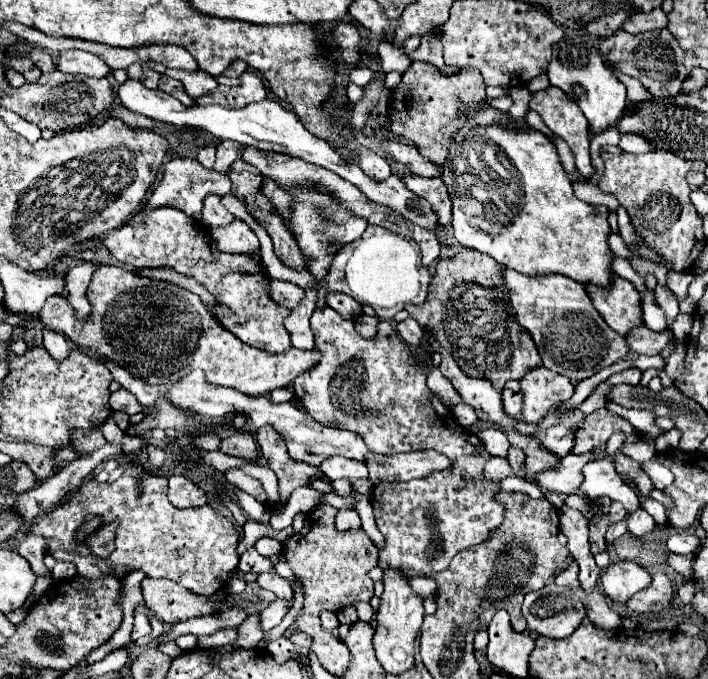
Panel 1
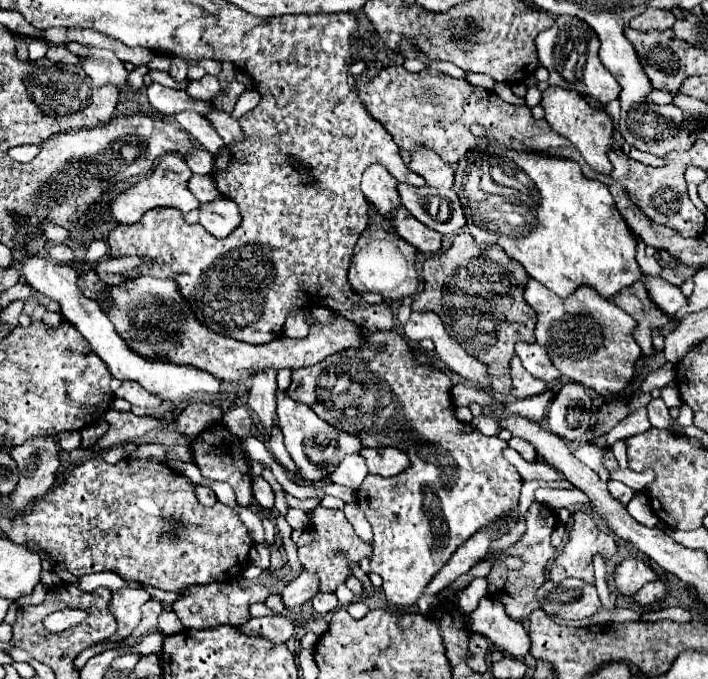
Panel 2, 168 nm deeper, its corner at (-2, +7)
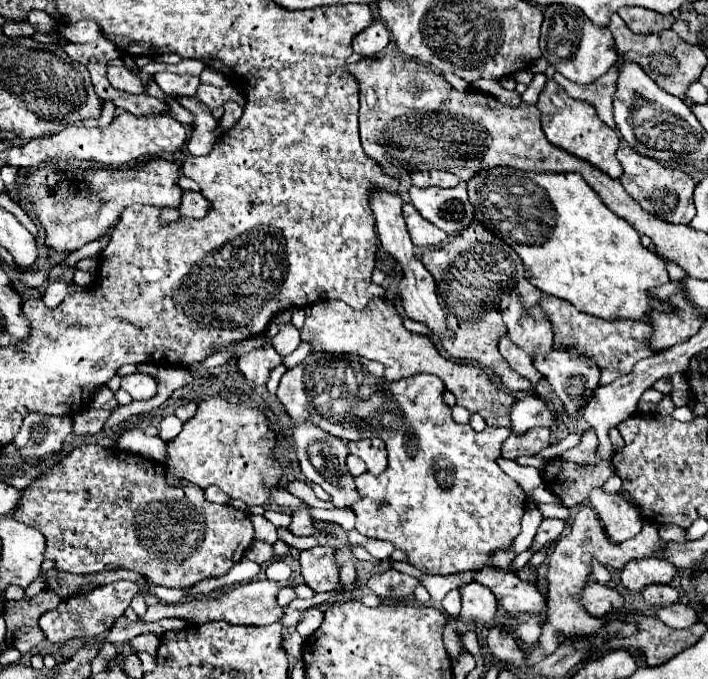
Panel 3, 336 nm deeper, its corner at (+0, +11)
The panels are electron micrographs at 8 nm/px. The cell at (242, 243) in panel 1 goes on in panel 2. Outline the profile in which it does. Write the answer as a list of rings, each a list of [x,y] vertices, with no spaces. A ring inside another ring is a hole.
[[[218,197],[210,205],[200,205],[200,225],[206,227],[214,237],[228,237],[242,217],[238,215],[238,205],[226,197]]]

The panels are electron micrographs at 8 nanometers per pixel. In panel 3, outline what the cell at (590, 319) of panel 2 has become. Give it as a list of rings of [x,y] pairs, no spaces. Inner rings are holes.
[[[544,295],[540,301],[540,307],[552,321],[554,329],[554,349],[556,351],[568,351],[572,347],[578,349],[582,357],[588,357],[590,361],[596,363],[600,369],[600,385],[608,385],[614,379],[626,375],[632,371],[632,367],[644,359],[654,355],[648,349],[648,339],[652,335],[652,325],[648,321],[632,321],[632,319],[600,319],[594,315],[588,315],[584,311],[578,311],[572,303],[556,299],[552,295]]]

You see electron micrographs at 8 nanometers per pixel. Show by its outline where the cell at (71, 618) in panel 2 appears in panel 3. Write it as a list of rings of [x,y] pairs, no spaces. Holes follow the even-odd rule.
[[[115,581],[110,585],[98,587],[84,597],[66,599],[54,611],[44,613],[40,617],[40,629],[44,631],[46,638],[51,643],[74,638],[96,637],[96,635],[112,629],[114,621],[124,615],[130,601],[134,599],[134,595],[138,595],[138,587],[132,581]]]

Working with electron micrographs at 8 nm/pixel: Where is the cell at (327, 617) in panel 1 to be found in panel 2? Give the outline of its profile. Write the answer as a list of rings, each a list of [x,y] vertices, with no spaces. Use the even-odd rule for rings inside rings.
[[[316,593],[312,597],[312,607],[320,615],[330,615],[338,607],[338,599],[334,593]]]

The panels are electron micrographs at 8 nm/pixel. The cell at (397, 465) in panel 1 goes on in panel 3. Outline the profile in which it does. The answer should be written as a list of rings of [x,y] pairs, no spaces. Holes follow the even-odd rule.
[[[380,439],[350,441],[350,453],[358,455],[372,475],[380,475],[386,469],[386,445]]]

